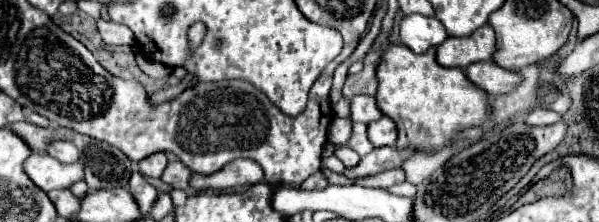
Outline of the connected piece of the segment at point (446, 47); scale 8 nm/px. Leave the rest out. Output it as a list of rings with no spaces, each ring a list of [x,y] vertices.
[[[490,24],[480,26],[476,32],[464,38],[450,36],[436,48],[436,60],[442,66],[456,66],[466,68],[468,64],[480,62],[480,60],[492,60],[494,54],[494,30]]]

